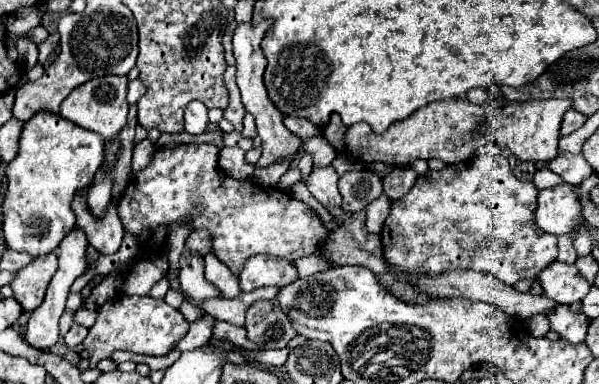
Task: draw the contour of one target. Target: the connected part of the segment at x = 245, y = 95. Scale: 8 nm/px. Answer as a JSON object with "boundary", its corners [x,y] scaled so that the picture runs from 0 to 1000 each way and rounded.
{"boundary":[[[452,47],[449,52],[436,52],[432,63],[422,63],[419,52],[409,63],[396,63],[396,73],[389,78],[389,141],[392,141],[392,177],[396,177],[396,224],[402,234],[402,266],[409,276],[409,286],[416,297],[426,302],[429,318],[429,344],[439,365],[439,406],[427,424],[429,438],[439,438],[469,417],[469,411],[482,411],[486,401],[492,401],[503,385],[503,365],[486,349],[476,328],[472,328],[472,302],[469,292],[452,271],[446,234],[439,224],[439,188],[446,172],[442,141],[436,135],[436,104],[439,89],[449,78],[452,68]]]}

